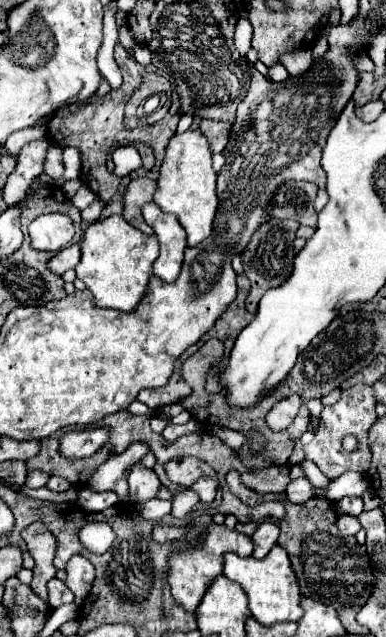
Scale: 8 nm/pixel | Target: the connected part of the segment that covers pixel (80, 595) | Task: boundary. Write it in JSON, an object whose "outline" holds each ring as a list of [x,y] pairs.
{"outline":[[[72,556],[66,564],[65,571],[67,572],[66,585],[74,594],[74,602],[82,606],[90,594],[95,568],[86,558]]]}

